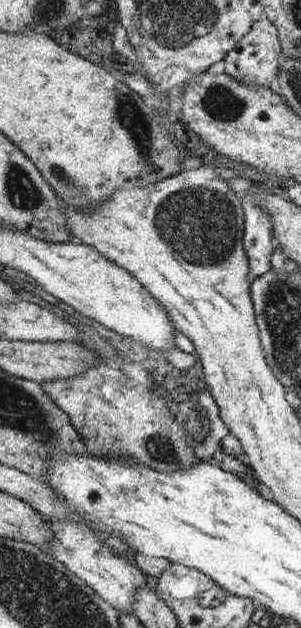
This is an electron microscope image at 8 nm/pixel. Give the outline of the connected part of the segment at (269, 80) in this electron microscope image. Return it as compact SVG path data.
M262 16L252 24L250 32L245 34L236 43L235 48L224 57L224 72L244 85L257 84L258 86L265 86L265 88L276 90L276 93L282 95L278 91L279 80L277 77L282 50L279 45L278 35L277 28L269 18Z

